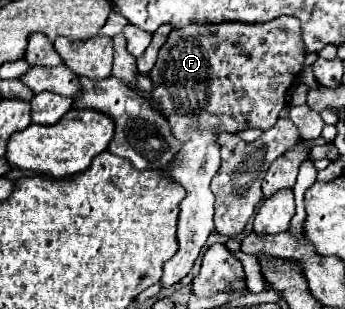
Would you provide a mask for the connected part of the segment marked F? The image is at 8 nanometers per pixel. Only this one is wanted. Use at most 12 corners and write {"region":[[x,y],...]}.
{"region":[[189,24],[149,74],[183,162],[179,250],[215,228],[215,138],[273,128],[303,70],[301,24]]}

